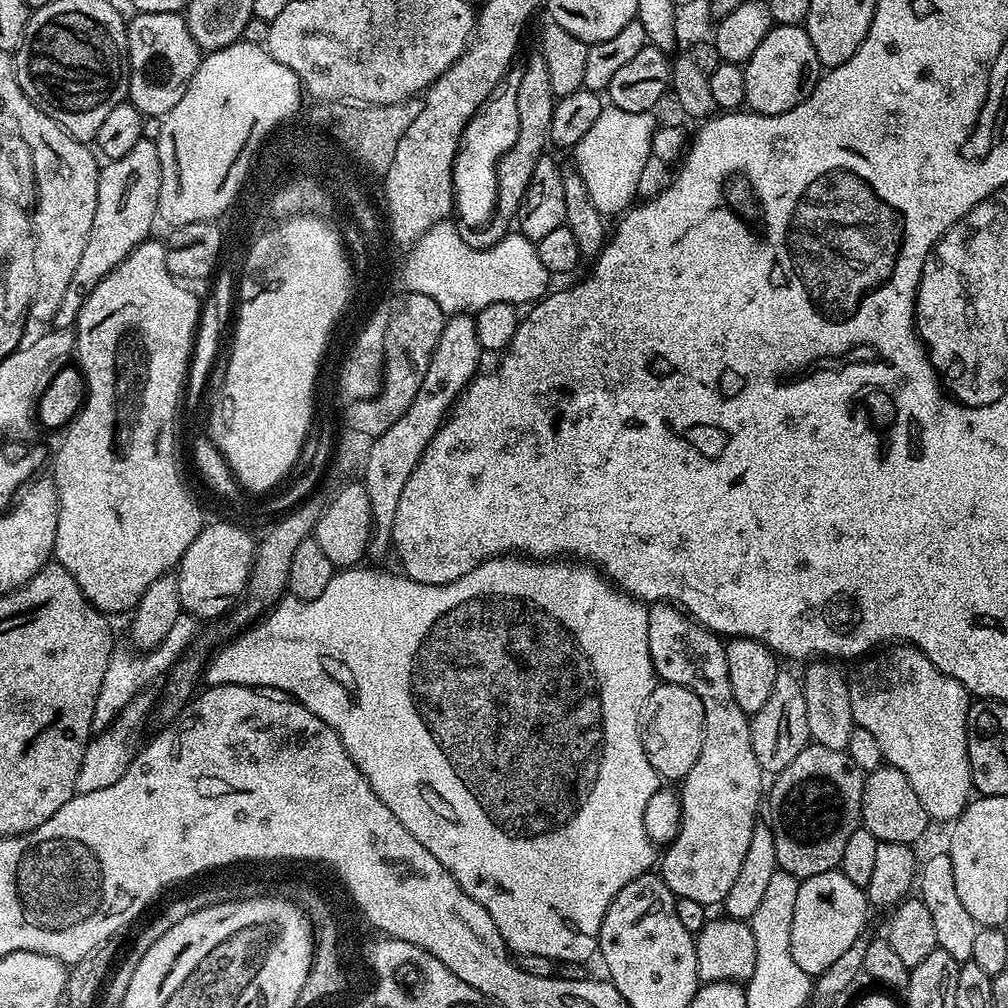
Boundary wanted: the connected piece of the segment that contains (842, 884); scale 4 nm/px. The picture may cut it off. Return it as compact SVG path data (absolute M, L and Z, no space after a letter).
M833 870L826 874L814 874L810 878L800 881L798 898L794 902L794 922L790 926L790 952L794 962L806 970L806 974L813 978L821 976L854 942L859 936L865 935L864 923L868 920L870 905L865 889L856 885L841 870Z

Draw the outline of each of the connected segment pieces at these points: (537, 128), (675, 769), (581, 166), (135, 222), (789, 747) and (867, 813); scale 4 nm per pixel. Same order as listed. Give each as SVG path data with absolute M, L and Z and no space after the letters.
M536 54L529 63L523 65L525 73L518 91L518 115L521 118L521 129L518 130L517 141L510 150L498 161L497 170L497 202L495 215L499 218L493 219L487 227L472 230L467 233L466 239L473 248L481 250L492 250L500 243L500 239L506 235L506 227L500 218L508 220L520 211L520 203L526 194L526 186L530 182L530 174L534 174L534 166L538 158L549 147L550 141L550 118L554 114L554 106L557 97L552 95L550 86L550 70L546 70L544 57Z
M657 683L640 711L639 732L645 763L654 766L661 779L681 781L693 769L702 752L705 737L702 700L681 684Z
M605 106L594 126L590 126L588 133L582 137L582 142L576 144L575 166L582 174L582 182L586 182L590 202L594 202L601 216L619 217L637 199L640 175L652 156L652 135L658 127L654 117L652 112L631 112Z
M152 138L140 140L122 158L109 160L101 167L98 182L98 210L94 210L94 226L90 226L90 238L86 242L78 267L74 269L74 279L71 280L66 295L62 297L62 306L58 306L58 314L54 314L51 321L56 328L72 328L82 310L84 299L92 293L94 286L98 286L98 282L102 282L106 274L110 274L110 270L117 268L139 244L153 235L152 223L157 223L158 220L156 207L160 197L161 182L160 159L155 139Z
M784 670L777 671L770 698L766 698L762 710L751 713L750 742L754 746L754 758L758 758L758 766L768 774L786 770L786 766L798 758L800 751L808 747L810 737L806 726L806 698L799 675L791 676Z
M882 766L865 775L860 822L862 827L879 842L915 845L916 840L923 838L924 831L927 830L928 824L930 825L930 818L922 802L918 802L918 794L914 794L914 786L910 786L910 778L906 778L902 770Z

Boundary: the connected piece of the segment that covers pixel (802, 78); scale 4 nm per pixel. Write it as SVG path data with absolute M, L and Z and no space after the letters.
M798 24L773 26L770 34L762 38L758 50L750 54L743 69L746 78L744 104L763 116L786 114L794 110L794 106L798 106L816 89L822 75L822 65L808 37L807 27Z

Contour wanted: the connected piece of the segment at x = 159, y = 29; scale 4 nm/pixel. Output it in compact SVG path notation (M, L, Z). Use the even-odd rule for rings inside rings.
M136 12L128 25L128 100L145 118L162 118L178 106L190 78L198 70L202 49L194 42L188 24L179 12Z

